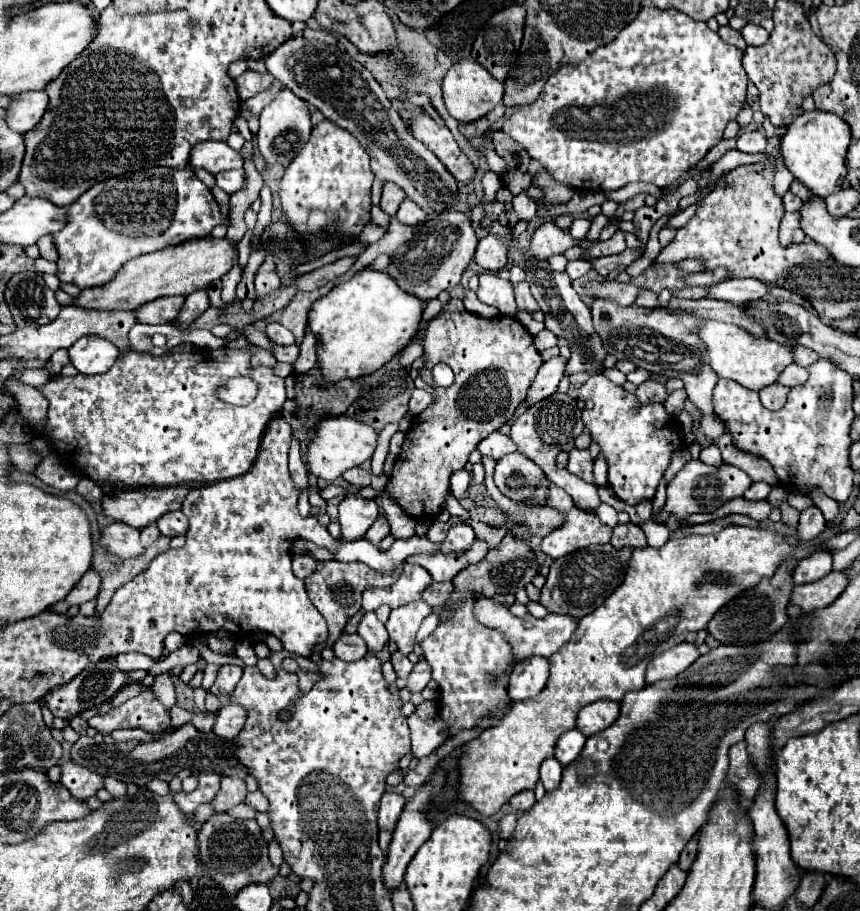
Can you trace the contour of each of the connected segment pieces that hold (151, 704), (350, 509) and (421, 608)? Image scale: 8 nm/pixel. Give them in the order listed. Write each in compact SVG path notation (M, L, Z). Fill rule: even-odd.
M142 690L118 708L112 708L104 716L92 716L88 726L98 734L108 734L118 728L142 728L146 732L162 732L170 726L168 708L154 696L152 690Z
M346 496L344 502L338 506L338 522L340 522L340 538L344 542L360 540L366 530L378 518L378 506L374 500L366 500L362 496Z
M422 600L412 602L408 606L400 606L396 610L392 610L388 622L386 622L386 630L390 634L390 640L396 642L398 650L402 654L410 654L416 646L416 632L422 624L422 620L426 616L432 614L432 608L428 604L424 604Z

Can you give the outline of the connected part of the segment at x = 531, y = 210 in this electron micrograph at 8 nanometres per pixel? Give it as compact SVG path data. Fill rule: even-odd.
M518 194L512 200L512 210L516 212L518 220L532 220L538 212L538 204L534 200L530 200L526 194Z

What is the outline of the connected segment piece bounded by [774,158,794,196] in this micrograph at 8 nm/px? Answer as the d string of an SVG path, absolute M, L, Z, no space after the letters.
M778 158L778 172L776 172L776 180L774 180L774 190L776 190L776 194L784 196L784 194L788 192L790 184L792 184L792 180L794 180L794 176L786 170L784 162Z

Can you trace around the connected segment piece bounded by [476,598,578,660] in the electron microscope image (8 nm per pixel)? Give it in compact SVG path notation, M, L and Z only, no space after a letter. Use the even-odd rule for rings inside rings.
M480 598L476 600L476 618L484 624L484 626L490 626L490 628L498 628L506 640L512 644L514 648L514 654L518 660L524 660L524 658L532 658L532 656L552 656L554 652L558 652L576 632L576 626L578 626L578 618L572 618L568 614L548 614L546 618L542 620L536 620L532 618L530 614L520 620L516 616L510 614L508 606L502 606L502 604L494 604L492 600L488 598Z

